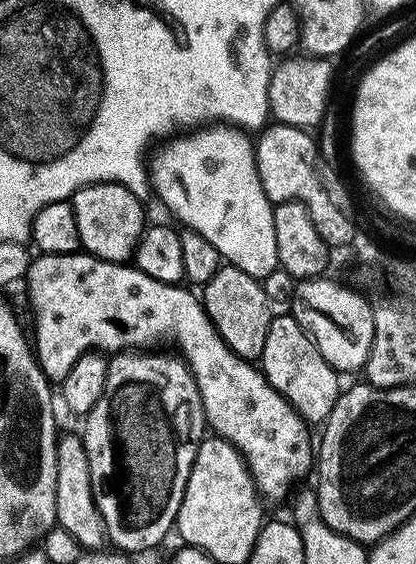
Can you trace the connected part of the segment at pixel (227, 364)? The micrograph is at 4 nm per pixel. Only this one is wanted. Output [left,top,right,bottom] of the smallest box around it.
[23,250,315,501]

